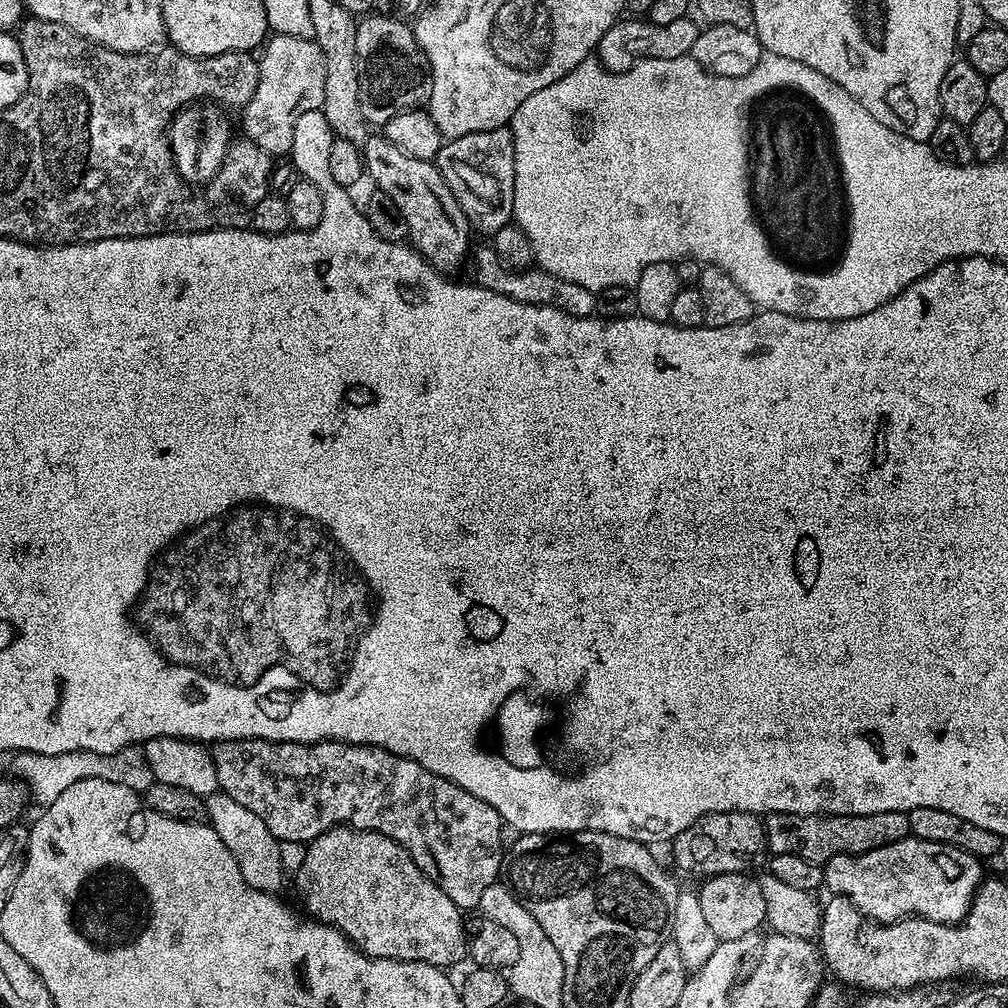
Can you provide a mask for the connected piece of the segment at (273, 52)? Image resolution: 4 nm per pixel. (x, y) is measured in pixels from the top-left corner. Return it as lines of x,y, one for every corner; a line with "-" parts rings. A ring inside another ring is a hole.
273,35
263,45
260,61
260,81
254,98
244,105
243,135
269,154
288,154
294,142
294,122
310,110
324,107
326,94
326,58
315,40

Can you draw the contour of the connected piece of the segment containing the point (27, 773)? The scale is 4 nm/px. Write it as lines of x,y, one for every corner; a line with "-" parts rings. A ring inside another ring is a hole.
140,746
123,748
114,754
71,752
47,756
22,752
13,760
16,760
12,764
13,770
16,771
13,772
15,779
28,789
31,799
37,800
40,806
54,802
54,798
60,797
68,787
74,786
74,782
82,782
82,778
106,778
106,782
118,782
118,786
126,786
138,794
143,794
154,782
149,763
146,762
146,754

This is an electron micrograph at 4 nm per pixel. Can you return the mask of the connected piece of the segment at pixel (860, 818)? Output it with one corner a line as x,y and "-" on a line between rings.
770,812
763,817
764,833
768,843
768,852
778,854
795,854
797,858
806,858
806,862
823,865
838,854
866,854
878,850
878,846
890,846
890,842
902,842
908,837
908,814
906,812
879,812
878,814
842,814
841,816
807,816
806,814
786,814

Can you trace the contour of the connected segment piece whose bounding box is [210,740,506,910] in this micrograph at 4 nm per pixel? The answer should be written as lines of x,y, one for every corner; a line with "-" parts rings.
221,740
210,753
217,770
219,791
258,814
279,841
307,845
326,830
341,826
377,832
403,846
416,865
440,887
442,894
462,910
479,909
486,886
497,883
499,876
496,875
499,872
501,875
506,850
499,833
502,821
498,810
410,758
395,756
372,744
343,744
340,740
320,740
316,744

